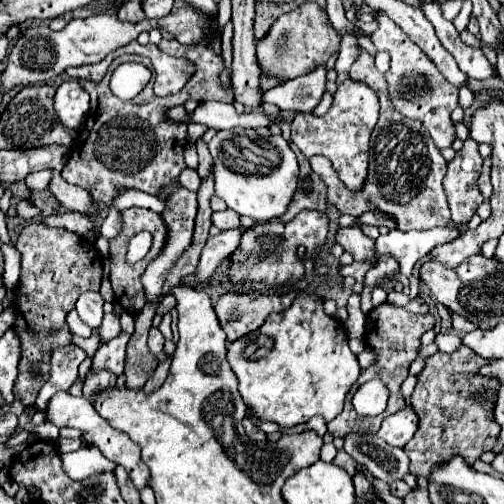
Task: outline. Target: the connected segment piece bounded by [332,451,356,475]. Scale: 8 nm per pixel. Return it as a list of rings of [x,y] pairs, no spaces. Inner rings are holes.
[[[338,451],[338,455],[334,457],[332,463],[338,465],[338,467],[342,467],[342,469],[344,469],[346,473],[350,473],[350,475],[356,473],[356,461],[354,461],[348,453],[344,453],[344,451]]]

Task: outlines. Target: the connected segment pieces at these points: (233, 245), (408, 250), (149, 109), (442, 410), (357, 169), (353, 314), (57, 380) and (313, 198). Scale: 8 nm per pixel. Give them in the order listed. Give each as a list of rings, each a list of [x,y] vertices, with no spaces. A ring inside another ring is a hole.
[[[234,229],[234,231],[222,231],[218,233],[216,237],[210,237],[206,241],[206,247],[202,249],[202,255],[200,255],[200,261],[198,261],[198,267],[194,271],[194,281],[198,285],[206,285],[210,283],[214,271],[218,269],[218,265],[230,257],[240,245],[240,231]]]
[[[448,225],[448,227],[436,227],[428,231],[408,231],[402,233],[398,229],[392,229],[386,235],[380,235],[376,239],[376,253],[378,257],[390,253],[400,263],[400,271],[404,277],[410,277],[412,267],[416,261],[420,261],[424,255],[432,251],[432,247],[450,243],[452,239],[460,237],[464,227]]]
[[[180,45],[180,49],[186,49],[186,59],[190,59],[196,65],[196,73],[176,95],[156,97],[152,91],[152,83],[148,83],[140,91],[138,99],[134,99],[134,101],[122,101],[116,95],[112,95],[108,81],[110,81],[112,71],[120,63],[138,61],[150,69],[150,59],[140,57],[140,55],[122,55],[118,59],[114,59],[100,83],[78,81],[90,93],[92,101],[90,101],[88,121],[84,123],[82,131],[74,139],[70,159],[68,159],[66,167],[62,169],[62,179],[66,183],[88,189],[94,201],[104,203],[108,207],[109,213],[99,227],[100,235],[107,240],[114,239],[122,227],[122,213],[118,209],[114,209],[114,205],[112,205],[120,189],[138,189],[138,191],[144,191],[150,195],[160,195],[168,185],[176,183],[180,171],[186,169],[184,147],[188,143],[188,133],[186,133],[188,127],[166,119],[164,109],[182,105],[188,99],[196,99],[196,101],[216,99],[222,103],[234,101],[232,91],[228,87],[220,87],[220,71],[224,65],[216,53],[212,53],[210,49],[206,49],[202,45],[198,45],[198,47]]]
[[[460,347],[456,353],[436,353],[426,359],[424,371],[418,375],[416,389],[412,393],[412,409],[416,411],[420,425],[404,451],[410,457],[410,473],[428,477],[436,463],[444,463],[456,455],[472,467],[480,453],[490,451],[496,445],[500,425],[492,417],[496,401],[496,379],[476,375],[476,367],[488,363],[468,347]]]
[[[344,79],[336,93],[334,101],[326,115],[316,117],[314,113],[298,113],[292,119],[292,143],[310,159],[312,155],[324,155],[332,161],[332,167],[336,169],[340,181],[350,191],[360,191],[364,185],[364,179],[368,175],[368,141],[370,133],[378,121],[378,99],[376,93],[366,87],[366,83]]]
[[[352,293],[352,297],[348,299],[348,319],[344,323],[348,337],[362,337],[364,323],[366,323],[366,315],[360,309],[360,295]]]
[[[68,345],[68,347],[56,347],[52,351],[50,357],[50,377],[44,383],[44,387],[40,387],[38,397],[36,397],[36,405],[40,409],[46,409],[50,397],[54,393],[58,393],[60,389],[68,391],[68,387],[74,385],[76,377],[78,377],[78,365],[86,359],[86,353],[76,347],[76,345]]]
[[[296,153],[296,157],[298,157],[298,165],[300,165],[298,191],[296,191],[296,195],[292,195],[292,203],[288,205],[288,211],[278,219],[282,223],[294,219],[304,209],[326,211],[326,185],[324,185],[324,181],[310,169],[310,163],[302,153]]]

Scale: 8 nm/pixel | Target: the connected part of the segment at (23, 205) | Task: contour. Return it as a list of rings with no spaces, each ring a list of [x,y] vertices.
[[[20,201],[16,209],[18,209],[20,219],[34,219],[38,215],[38,207],[32,201]]]

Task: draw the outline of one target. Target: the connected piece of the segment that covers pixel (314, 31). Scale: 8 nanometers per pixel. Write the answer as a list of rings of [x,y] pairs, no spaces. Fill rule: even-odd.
[[[302,3],[302,7],[280,15],[274,21],[270,33],[256,45],[258,61],[264,67],[264,71],[284,81],[314,71],[318,65],[326,63],[330,55],[338,49],[340,35],[332,29],[326,11],[322,11],[316,3]]]

